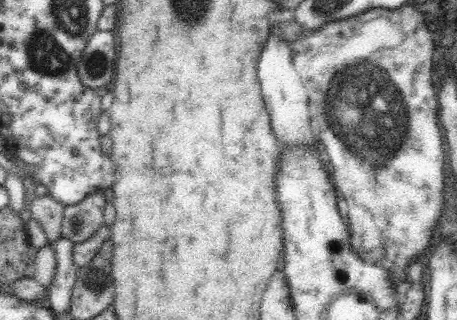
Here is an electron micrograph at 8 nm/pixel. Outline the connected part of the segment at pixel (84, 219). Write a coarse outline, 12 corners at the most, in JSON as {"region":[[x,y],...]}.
{"region":[[96,191],[65,206],[61,235],[86,241],[104,224],[107,201]]}

